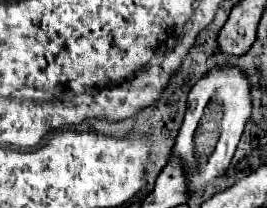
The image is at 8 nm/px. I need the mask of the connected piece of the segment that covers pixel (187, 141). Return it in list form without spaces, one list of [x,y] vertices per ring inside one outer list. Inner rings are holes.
[[[225,64],[221,70],[211,70],[205,78],[201,78],[189,92],[189,100],[187,100],[187,114],[185,114],[185,120],[183,120],[183,128],[179,130],[179,136],[177,136],[177,142],[171,150],[171,158],[179,158],[183,168],[185,168],[185,176],[189,180],[189,192],[197,192],[199,188],[207,186],[211,180],[223,176],[227,170],[229,170],[229,164],[231,164],[231,158],[233,158],[233,152],[237,148],[237,142],[243,134],[243,126],[245,122],[249,120],[251,116],[251,96],[249,96],[249,84],[247,84],[247,78],[231,64]],[[215,96],[221,96],[223,98],[223,120],[219,124],[219,142],[209,158],[207,164],[203,166],[197,166],[195,164],[195,156],[193,156],[193,134],[197,130],[197,124],[205,112],[205,108],[209,106],[209,102],[215,98]]]

